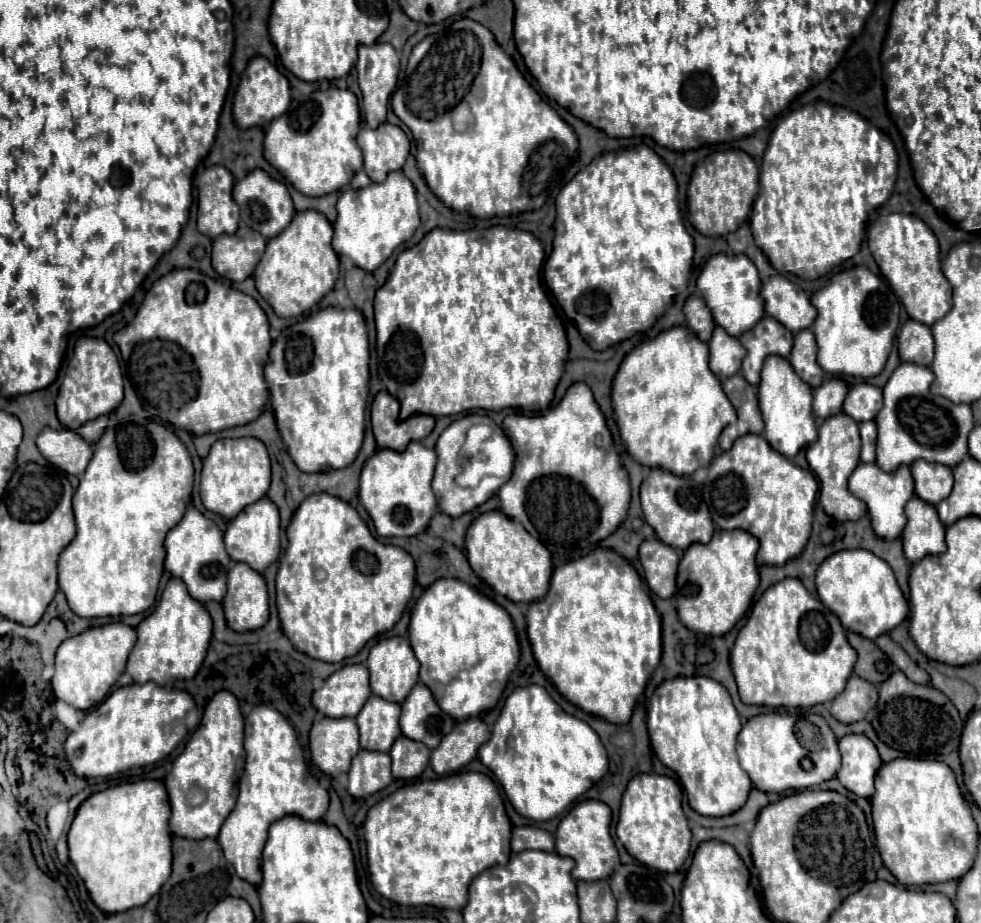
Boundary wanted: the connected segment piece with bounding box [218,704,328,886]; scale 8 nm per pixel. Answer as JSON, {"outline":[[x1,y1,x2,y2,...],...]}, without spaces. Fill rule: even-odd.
{"outline":[[256,706,245,718,245,766,238,782,238,802,220,828,218,844,236,874,258,886,262,882,262,850,268,828,280,818,300,816,308,822,322,820,328,810,328,792,314,780,302,756,298,738,286,716,270,706]]}

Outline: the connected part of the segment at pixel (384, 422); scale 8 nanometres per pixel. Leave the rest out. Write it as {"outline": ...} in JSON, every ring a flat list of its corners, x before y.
{"outline":[[388,392,376,394,370,406,372,430,376,436,376,444,388,450,406,450,406,446,414,440,424,440,432,428,432,416,412,416,408,420,398,418,398,400,392,398]]}

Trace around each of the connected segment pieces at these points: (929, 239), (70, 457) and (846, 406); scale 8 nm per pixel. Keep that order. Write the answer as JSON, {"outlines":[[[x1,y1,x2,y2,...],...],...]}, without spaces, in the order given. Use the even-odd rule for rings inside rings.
{"outlines":[[[912,214,880,216,868,228,868,246,892,290,900,296,908,316,926,326,932,326,952,308,952,286,940,270,938,240,934,232]],[[44,428,36,438,36,446,50,464,74,476,80,476,92,458,92,446,82,440,74,430,66,428]],[[870,384,852,386,842,404,842,412,854,418,856,422,874,420,880,408,882,408,882,390]]]}

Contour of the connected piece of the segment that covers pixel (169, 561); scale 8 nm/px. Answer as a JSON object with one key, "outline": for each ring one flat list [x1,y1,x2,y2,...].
{"outline":[[190,506,184,514,184,518,180,520,180,524,176,524,164,542,164,550,166,550,166,560,164,560,164,568,174,576,180,578,190,596,202,604,214,600,214,602,222,602,222,594,226,594,226,574,230,570,230,558,222,546,222,532,218,530,218,526,208,520,206,516,202,516,194,506]]}

